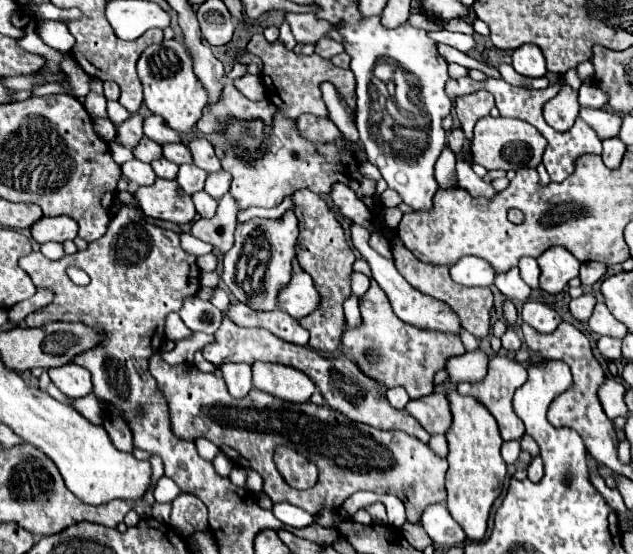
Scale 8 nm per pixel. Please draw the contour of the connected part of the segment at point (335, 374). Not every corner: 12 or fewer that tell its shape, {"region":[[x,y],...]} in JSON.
{"region":[[223,318],[205,360],[305,372],[331,408],[379,430],[429,434],[347,356],[323,356]]}

